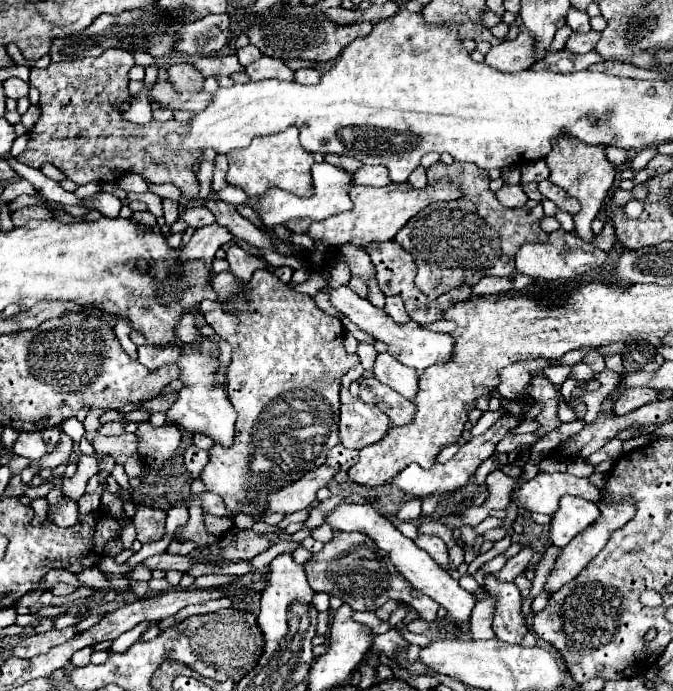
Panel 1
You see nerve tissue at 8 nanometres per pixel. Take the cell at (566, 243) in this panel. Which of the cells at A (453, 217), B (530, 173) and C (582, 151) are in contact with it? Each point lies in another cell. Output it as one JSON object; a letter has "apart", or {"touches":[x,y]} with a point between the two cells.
{"A":{"touches":[523,244]},"B":"apart","C":{"touches":[581,238]}}

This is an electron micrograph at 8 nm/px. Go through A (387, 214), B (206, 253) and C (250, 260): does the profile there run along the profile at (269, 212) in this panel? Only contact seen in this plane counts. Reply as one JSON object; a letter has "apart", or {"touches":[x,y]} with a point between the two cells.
{"A":{"touches":[338,212]},"B":"apart","C":"apart"}

